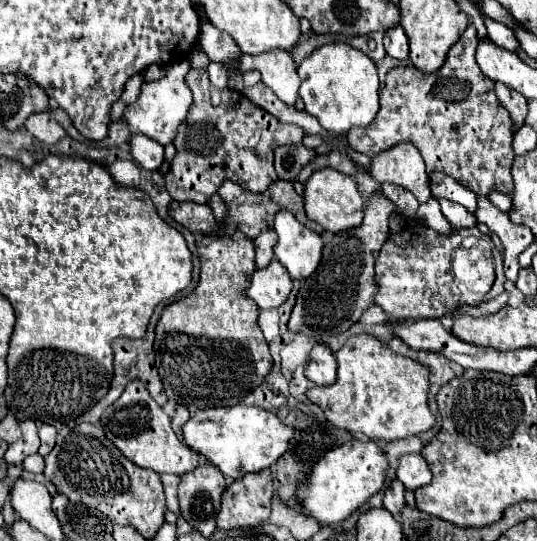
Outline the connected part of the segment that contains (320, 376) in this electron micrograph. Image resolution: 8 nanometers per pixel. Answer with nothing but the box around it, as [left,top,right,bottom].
[305,344,337,386]

